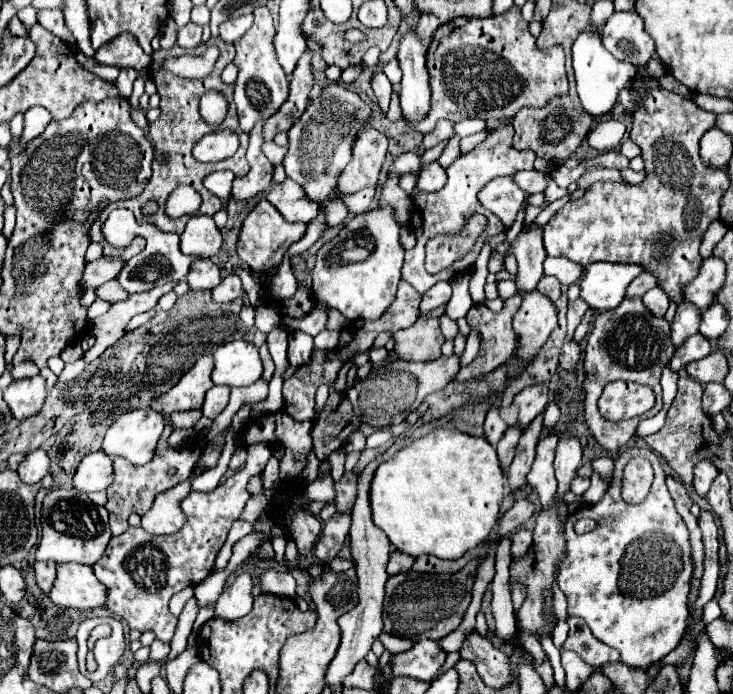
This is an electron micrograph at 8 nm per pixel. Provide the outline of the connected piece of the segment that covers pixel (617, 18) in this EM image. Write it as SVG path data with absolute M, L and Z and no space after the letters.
M634 10L614 12L614 16L602 28L602 44L614 58L634 66L646 66L656 54L652 36L644 32L644 22Z

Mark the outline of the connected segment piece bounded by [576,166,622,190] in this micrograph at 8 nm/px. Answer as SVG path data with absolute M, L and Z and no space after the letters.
M592 166L592 168L588 168L580 178L578 178L578 186L582 188L582 190L586 190L586 188L590 188L594 182L598 182L598 180L612 180L612 182L622 182L622 176L620 176L620 170L616 170L616 168L604 168L604 166Z

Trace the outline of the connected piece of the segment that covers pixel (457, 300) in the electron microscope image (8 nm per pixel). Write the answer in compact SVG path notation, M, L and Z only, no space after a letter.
M470 273L459 274L451 281L452 295L447 304L445 314L452 320L465 317L473 306L469 293Z

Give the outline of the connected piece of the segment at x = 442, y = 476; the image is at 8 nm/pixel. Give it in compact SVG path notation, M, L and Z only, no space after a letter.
M436 428L428 436L422 436L410 446L398 450L392 460L386 460L376 468L370 486L372 522L388 536L394 548L406 554L432 554L444 560L454 560L488 538L488 532L496 524L502 496L504 472L498 466L494 446L490 446L484 438L470 436L460 430Z

